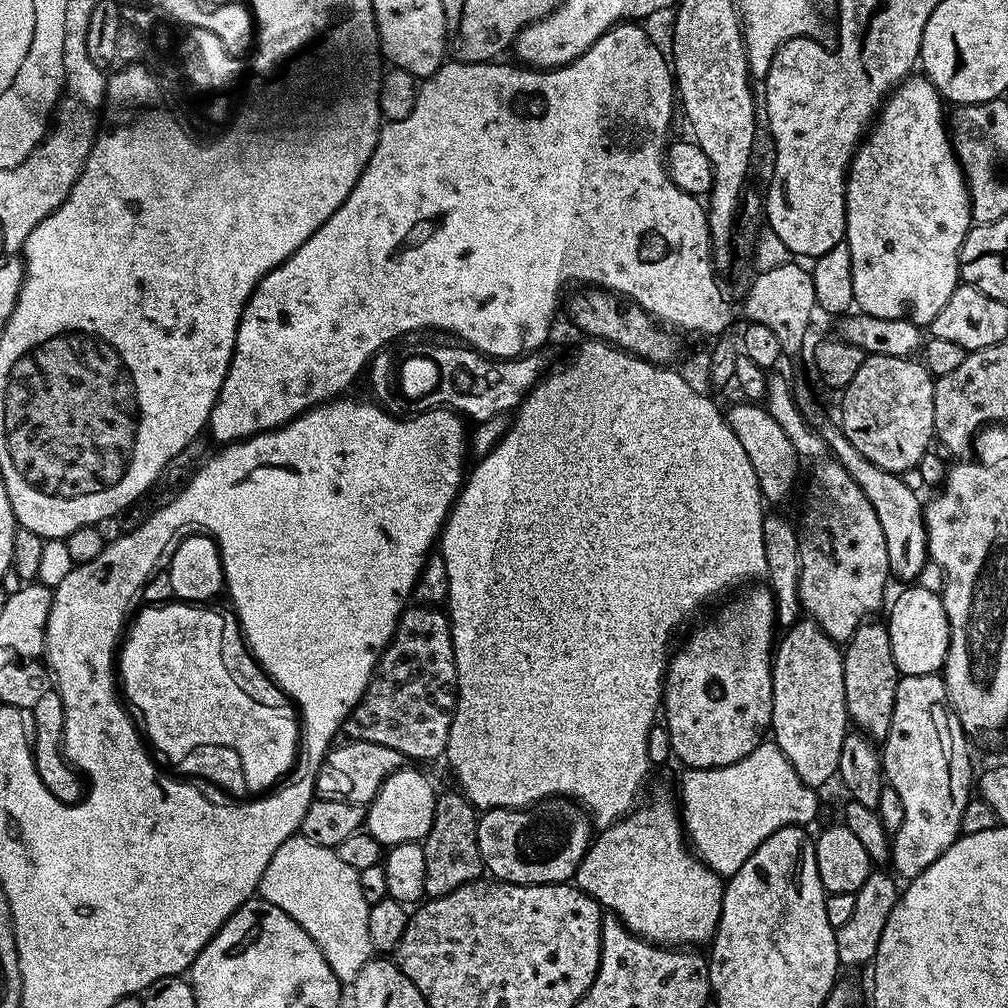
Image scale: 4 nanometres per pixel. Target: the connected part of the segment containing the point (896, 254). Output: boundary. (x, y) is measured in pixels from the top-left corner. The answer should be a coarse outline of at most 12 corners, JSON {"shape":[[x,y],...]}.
{"shape":[[884,101],[846,186],[855,307],[931,325],[973,227],[945,101]]}

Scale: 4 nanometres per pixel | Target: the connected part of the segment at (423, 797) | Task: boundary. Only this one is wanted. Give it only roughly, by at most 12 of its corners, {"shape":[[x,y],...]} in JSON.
{"shape":[[399,768],[366,808],[381,846],[423,841],[438,792]]}

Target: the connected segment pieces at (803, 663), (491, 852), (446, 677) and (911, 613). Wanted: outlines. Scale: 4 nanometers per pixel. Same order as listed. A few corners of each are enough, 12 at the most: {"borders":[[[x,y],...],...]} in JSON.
{"borders":[[[801,618],[772,658],[774,742],[802,782],[840,771],[841,645]],[[583,807],[487,809],[485,869],[571,881],[594,839]],[[408,606],[349,741],[443,757],[456,713],[452,625]],[[908,586],[886,623],[901,676],[939,673],[950,646],[943,595]]]}

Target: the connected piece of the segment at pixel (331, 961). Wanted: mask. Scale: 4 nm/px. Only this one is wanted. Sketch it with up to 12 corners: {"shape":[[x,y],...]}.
{"shape":[[299,834],[262,874],[341,985],[373,959],[360,874]]}

